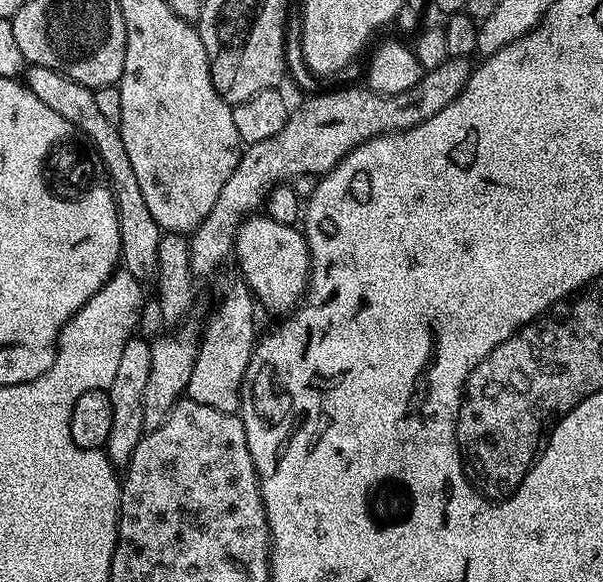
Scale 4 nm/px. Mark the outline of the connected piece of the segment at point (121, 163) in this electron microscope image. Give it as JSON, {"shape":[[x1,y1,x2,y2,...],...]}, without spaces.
{"shape":[[30,64,25,67,24,82,25,85,30,86,31,92,43,106,49,107,52,113,64,116,64,120,69,122,71,127,98,153,102,170,110,177,108,186,118,206,118,223,122,241,121,265,134,278,153,279,158,269,158,241,162,234,152,212,148,212,148,204,144,204,144,192,140,192,140,183,136,181,132,160,128,160,128,151,124,148,124,140,117,125,109,122,99,111,94,90,72,80,67,74,61,74,58,70,47,66]]}

